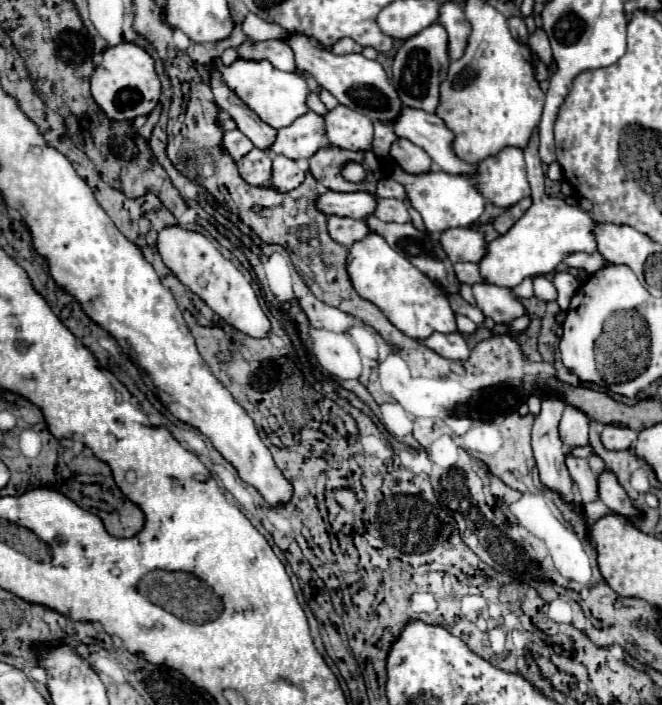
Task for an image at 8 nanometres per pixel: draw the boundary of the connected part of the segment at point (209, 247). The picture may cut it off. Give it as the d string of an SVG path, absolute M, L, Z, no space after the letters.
M180 225L164 227L158 233L158 251L166 263L166 267L192 291L196 293L208 307L212 307L226 323L236 327L238 331L250 337L268 337L272 331L270 319L262 311L252 285L244 275L236 269L232 261L228 261L202 233L188 231Z

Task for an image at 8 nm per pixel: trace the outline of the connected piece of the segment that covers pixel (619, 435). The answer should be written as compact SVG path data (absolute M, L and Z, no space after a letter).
M604 425L602 443L606 449L630 449L638 439L638 431L622 425Z

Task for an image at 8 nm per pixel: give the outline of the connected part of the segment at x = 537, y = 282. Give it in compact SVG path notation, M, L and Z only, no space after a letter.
M538 275L534 279L534 295L538 299L542 299L542 301L552 301L552 299L556 299L556 289L554 289L552 281L548 281L546 277Z

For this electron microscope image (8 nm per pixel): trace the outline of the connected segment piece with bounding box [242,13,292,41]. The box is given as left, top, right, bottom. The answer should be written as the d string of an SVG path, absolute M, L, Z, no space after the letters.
M248 13L246 15L246 21L244 21L244 33L252 39L252 41L266 41L266 39L290 39L292 33L286 31L284 27L276 25L276 23L268 23L264 19L260 19L258 15L254 13Z

